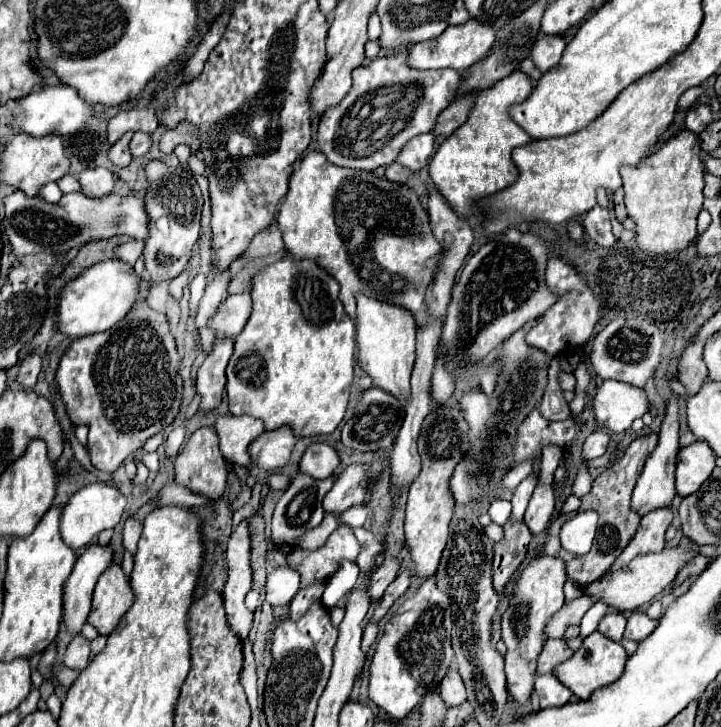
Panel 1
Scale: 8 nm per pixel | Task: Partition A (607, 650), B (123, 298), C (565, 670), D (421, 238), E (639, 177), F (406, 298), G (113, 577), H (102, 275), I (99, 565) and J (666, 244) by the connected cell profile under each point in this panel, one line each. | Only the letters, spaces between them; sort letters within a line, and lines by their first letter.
A C
B H
D F
E J
G
I

